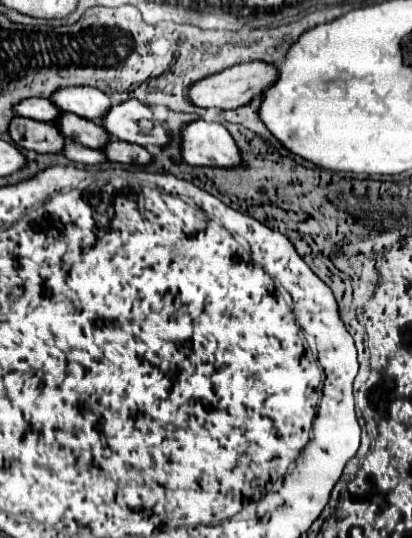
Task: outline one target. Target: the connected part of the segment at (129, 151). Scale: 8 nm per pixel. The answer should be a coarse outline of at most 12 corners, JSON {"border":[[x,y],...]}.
{"border":[[111,140],[103,152],[111,162],[147,166],[153,154],[137,144]]}

